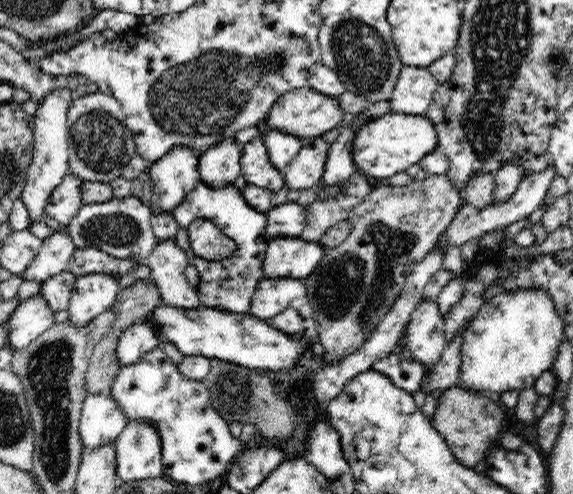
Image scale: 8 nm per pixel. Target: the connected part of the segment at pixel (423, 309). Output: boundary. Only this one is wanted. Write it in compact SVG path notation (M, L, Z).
M425 300L417 304L417 309L411 313L411 319L405 329L404 337L406 342L405 349L411 351L415 362L423 364L423 368L425 368L423 379L425 379L425 377L432 372L432 369L439 361L448 343L448 339L444 332L444 319L441 316L436 302Z

